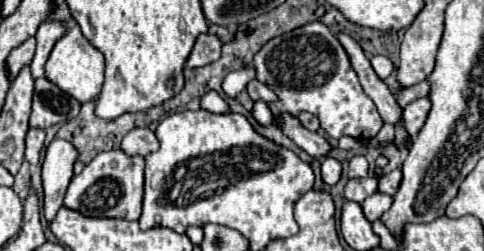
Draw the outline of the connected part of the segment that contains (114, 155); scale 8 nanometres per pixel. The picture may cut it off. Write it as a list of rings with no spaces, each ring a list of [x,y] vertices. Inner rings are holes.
[[[122,150],[100,152],[80,174],[76,174],[66,190],[64,206],[92,218],[124,218],[138,220],[142,208],[144,158],[126,156]]]

